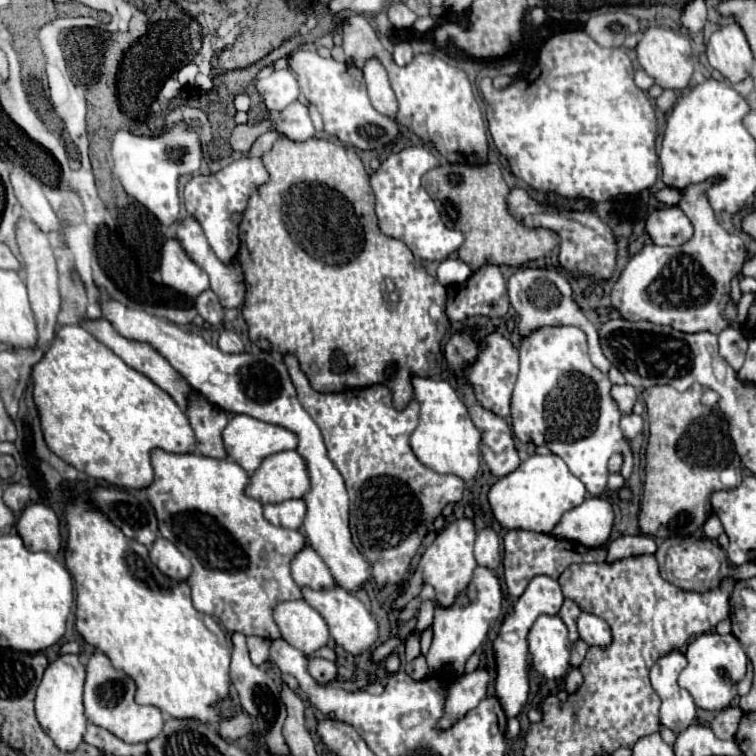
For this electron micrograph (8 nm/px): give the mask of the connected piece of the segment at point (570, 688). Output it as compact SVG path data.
M571 668L565 679L564 683L566 692L570 695L578 690L578 687L583 683L583 676L578 668Z

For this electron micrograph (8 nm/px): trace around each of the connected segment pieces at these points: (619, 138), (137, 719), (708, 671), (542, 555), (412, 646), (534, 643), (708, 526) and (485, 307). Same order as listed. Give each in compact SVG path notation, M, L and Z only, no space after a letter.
M584 31L558 33L544 43L538 63L526 79L496 89L492 79L484 77L480 79L480 91L486 101L486 119L494 145L508 159L512 173L532 189L606 203L618 195L634 195L654 185L658 175L656 113L648 93L636 87L632 61L622 47L600 47Z
M94 653L90 657L86 667L86 685L84 685L84 711L88 721L108 729L124 743L148 743L156 735L160 735L164 727L164 715L160 713L160 709L152 705L138 705L134 701L134 691L136 691L134 681L122 671L116 671L106 655Z
M704 633L700 635L698 639L690 641L688 649L686 649L686 659L688 659L688 665L686 669L680 673L680 687L686 689L692 697L694 697L694 703L706 711L712 711L712 713L718 713L722 709L726 709L730 705L730 701L738 695L738 683L742 681L744 673L746 673L746 663L748 663L748 657L742 649L742 645L738 643L738 639L734 635L718 635L718 633Z
M514 529L508 531L504 537L504 579L508 593L512 597L520 597L522 591L526 589L528 581L534 575L548 575L558 579L561 573L572 563L604 563L606 561L606 549L604 547L584 547L576 541L560 541L552 535L546 533L536 533L536 531L524 531L524 529Z
M410 635L408 641L405 642L405 660L406 662L411 662L412 659L416 659L420 655L420 637L416 635Z
M540 615L528 633L534 669L546 679L558 679L568 671L568 629L558 615Z
M710 515L710 519L704 523L704 533L708 539L718 539L718 535L724 533L724 527L716 515Z
M484 265L466 283L448 289L446 315L452 321L464 321L474 315L504 317L508 307L506 281L498 265Z

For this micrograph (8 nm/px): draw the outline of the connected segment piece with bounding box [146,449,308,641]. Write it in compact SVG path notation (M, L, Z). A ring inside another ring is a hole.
M162 449L152 451L154 465L154 483L146 489L148 499L158 517L158 529L162 537L172 541L182 555L192 561L192 601L198 611L218 619L228 633L258 635L268 641L280 639L280 629L274 621L274 607L282 601L294 601L302 597L302 591L296 587L290 563L292 559L308 547L306 537L300 531L274 527L266 521L262 513L262 503L248 497L244 491L250 485L250 475L234 461L208 459L198 453L166 453Z

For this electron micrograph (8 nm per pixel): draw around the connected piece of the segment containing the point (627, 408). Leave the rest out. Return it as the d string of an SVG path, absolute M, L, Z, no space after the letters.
M614 385L612 387L612 399L616 399L618 407L628 415L632 413L632 405L636 403L636 389L632 385Z

